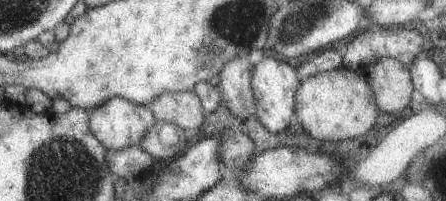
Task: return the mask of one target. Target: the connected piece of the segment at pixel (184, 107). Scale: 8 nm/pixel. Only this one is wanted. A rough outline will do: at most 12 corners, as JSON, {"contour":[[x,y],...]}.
{"contour":[[192,90],[146,106],[156,122],[196,129],[208,117]]}

